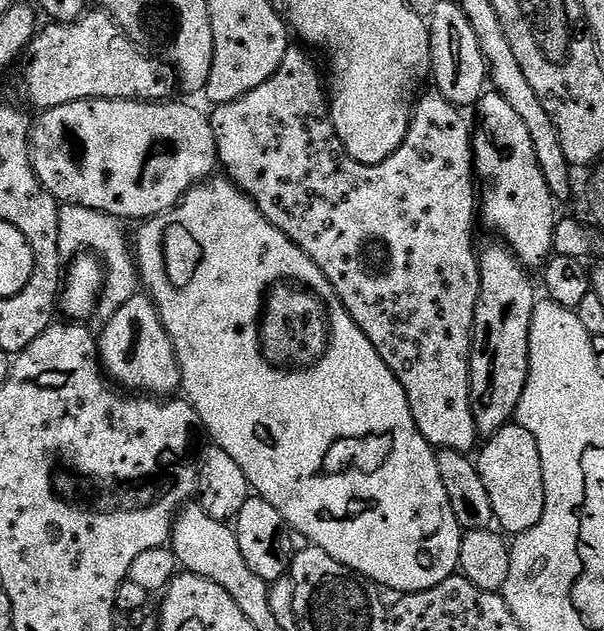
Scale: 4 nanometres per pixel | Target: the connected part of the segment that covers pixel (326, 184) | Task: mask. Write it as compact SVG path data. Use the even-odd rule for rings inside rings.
M287 47L284 54L284 62L264 82L264 86L258 86L239 100L233 100L230 104L219 104L209 113L210 125L216 138L216 150L218 151L218 163L224 169L225 175L242 193L253 202L320 270L324 270L324 278L328 278L330 285L336 290L342 304L348 310L348 314L364 330L364 334L376 346L376 354L384 358L388 370L396 374L400 386L404 386L404 394L408 398L408 406L412 410L412 418L420 430L420 434L435 449L456 450L467 454L475 451L480 440L480 433L474 415L472 414L472 398L470 397L470 351L474 341L474 315L476 314L476 302L480 294L480 270L478 269L479 253L474 252L474 216L476 220L476 196L474 200L474 180L476 184L476 169L472 159L472 128L466 125L466 120L461 111L455 105L450 104L443 96L431 94L423 95L415 103L414 115L410 117L410 129L406 131L404 142L391 154L383 164L358 164L344 150L340 138L334 129L334 123L330 117L328 92L324 87L324 76L318 73L316 65L310 61L311 53L305 47Z

